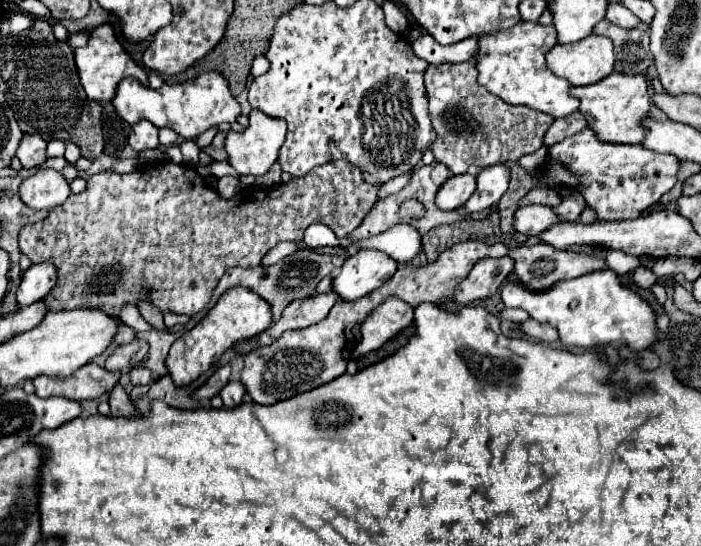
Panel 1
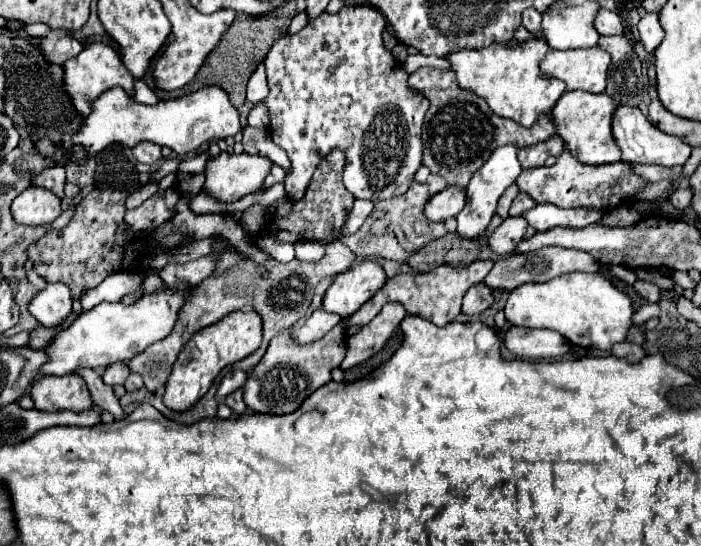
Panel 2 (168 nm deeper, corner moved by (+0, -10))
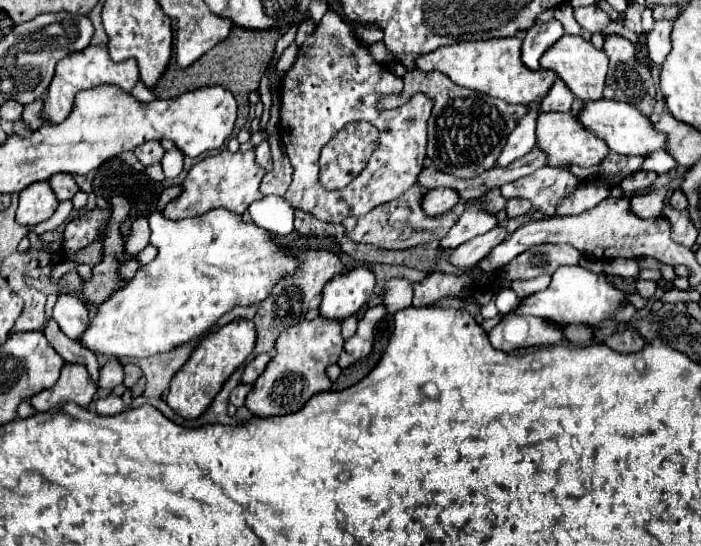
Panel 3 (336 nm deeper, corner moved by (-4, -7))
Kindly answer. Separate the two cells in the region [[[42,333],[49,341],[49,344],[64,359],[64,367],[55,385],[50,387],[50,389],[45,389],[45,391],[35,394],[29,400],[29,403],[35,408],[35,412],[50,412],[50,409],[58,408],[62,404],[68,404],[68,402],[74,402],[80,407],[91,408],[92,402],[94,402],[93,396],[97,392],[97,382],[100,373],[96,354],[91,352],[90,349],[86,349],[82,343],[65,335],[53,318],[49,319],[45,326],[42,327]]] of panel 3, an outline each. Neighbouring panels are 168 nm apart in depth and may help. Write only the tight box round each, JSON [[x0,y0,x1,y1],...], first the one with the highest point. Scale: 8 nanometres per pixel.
[[42,318,100,382],[29,364,98,412]]

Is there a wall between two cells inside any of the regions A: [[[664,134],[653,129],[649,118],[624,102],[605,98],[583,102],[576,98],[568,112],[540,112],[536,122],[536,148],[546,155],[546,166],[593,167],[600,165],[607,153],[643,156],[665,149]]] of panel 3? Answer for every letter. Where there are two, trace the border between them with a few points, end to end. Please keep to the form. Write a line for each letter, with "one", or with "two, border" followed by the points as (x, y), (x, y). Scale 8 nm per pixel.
A: two, border (583, 102), (576, 118), (585, 128), (598, 136), (610, 151)

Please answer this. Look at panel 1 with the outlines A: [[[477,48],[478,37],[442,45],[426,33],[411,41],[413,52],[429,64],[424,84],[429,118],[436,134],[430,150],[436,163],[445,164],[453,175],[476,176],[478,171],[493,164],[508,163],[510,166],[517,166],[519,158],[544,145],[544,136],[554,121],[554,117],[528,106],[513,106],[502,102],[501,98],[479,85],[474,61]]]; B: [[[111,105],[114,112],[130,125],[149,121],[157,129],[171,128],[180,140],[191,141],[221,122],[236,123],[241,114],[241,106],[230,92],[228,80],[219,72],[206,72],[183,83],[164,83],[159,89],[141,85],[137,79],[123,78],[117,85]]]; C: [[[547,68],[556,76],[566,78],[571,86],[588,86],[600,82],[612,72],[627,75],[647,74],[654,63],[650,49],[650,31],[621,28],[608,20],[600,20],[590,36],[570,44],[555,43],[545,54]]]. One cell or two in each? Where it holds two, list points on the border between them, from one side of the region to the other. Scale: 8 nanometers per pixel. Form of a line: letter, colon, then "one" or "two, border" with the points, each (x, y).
A: two, border (473, 59), (466, 59), (453, 64), (429, 65)
B: one
C: two, border (592, 33), (605, 35), (613, 44), (614, 71)

